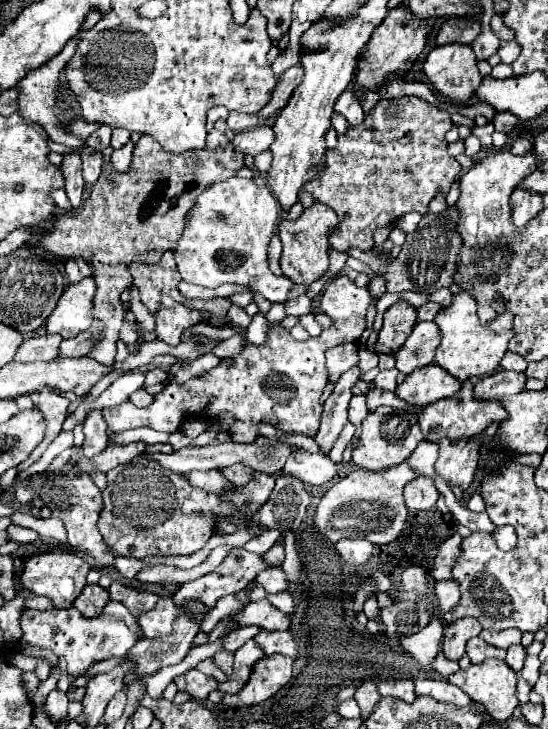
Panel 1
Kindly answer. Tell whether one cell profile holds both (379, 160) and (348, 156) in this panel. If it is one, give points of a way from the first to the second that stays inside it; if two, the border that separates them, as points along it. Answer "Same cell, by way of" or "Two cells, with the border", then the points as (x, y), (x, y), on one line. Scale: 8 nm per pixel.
Same cell, by way of (364, 161)

